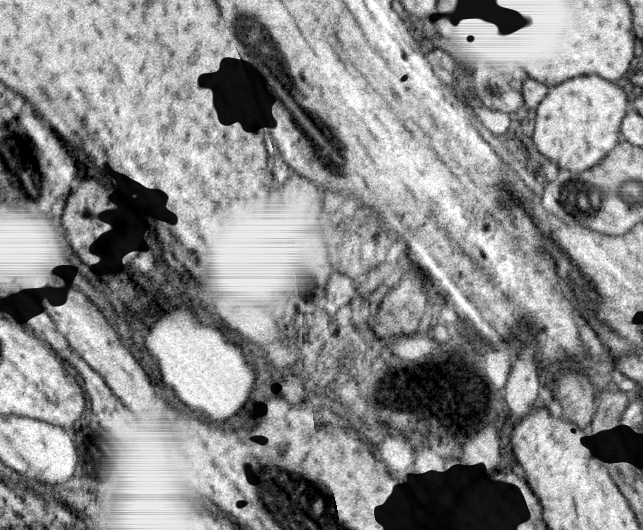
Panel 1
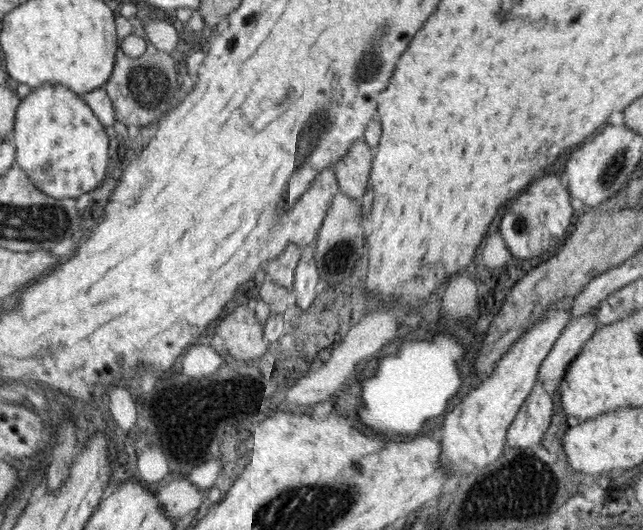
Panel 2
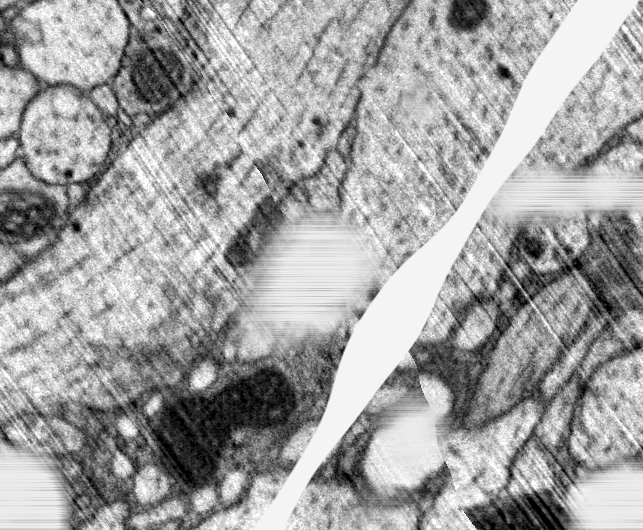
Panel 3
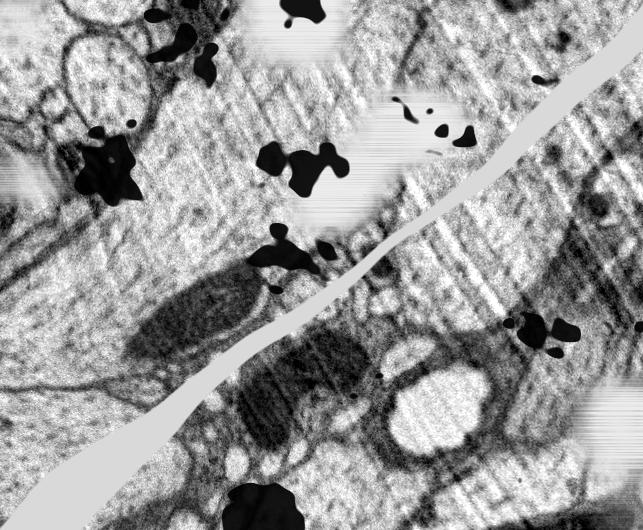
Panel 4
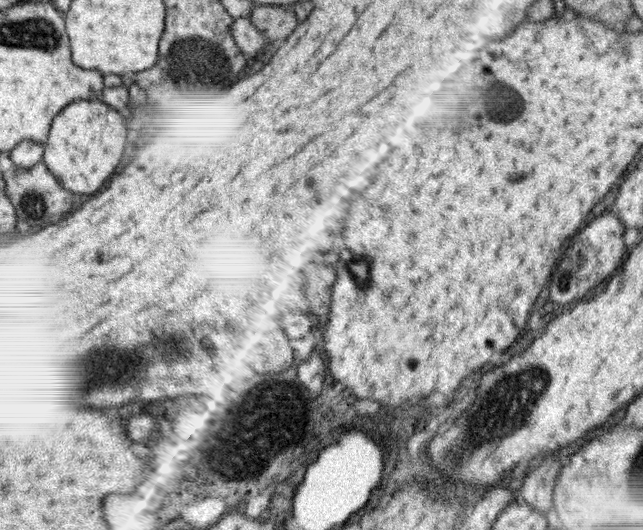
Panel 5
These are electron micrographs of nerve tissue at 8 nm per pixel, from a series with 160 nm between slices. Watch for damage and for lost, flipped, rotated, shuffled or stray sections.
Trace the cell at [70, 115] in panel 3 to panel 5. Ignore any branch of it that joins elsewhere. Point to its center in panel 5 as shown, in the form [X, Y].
[87, 144]

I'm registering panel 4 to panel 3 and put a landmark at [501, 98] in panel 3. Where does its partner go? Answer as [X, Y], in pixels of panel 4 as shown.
[561, 56]

